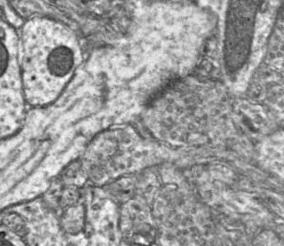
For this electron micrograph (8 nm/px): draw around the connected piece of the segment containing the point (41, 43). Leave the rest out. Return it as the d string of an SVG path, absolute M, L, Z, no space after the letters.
M34 16L25 19L19 38L23 46L21 71L27 107L47 106L58 99L85 60L78 33L54 18Z

